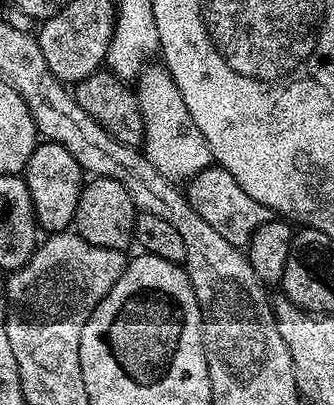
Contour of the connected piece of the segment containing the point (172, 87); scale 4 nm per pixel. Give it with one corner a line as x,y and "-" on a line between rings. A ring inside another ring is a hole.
148,65
137,79
137,93
145,120
145,141
141,149
161,176
183,184
212,165
209,144
201,136
201,128
193,124
193,116
189,116
189,108
185,108
185,100
166,66

